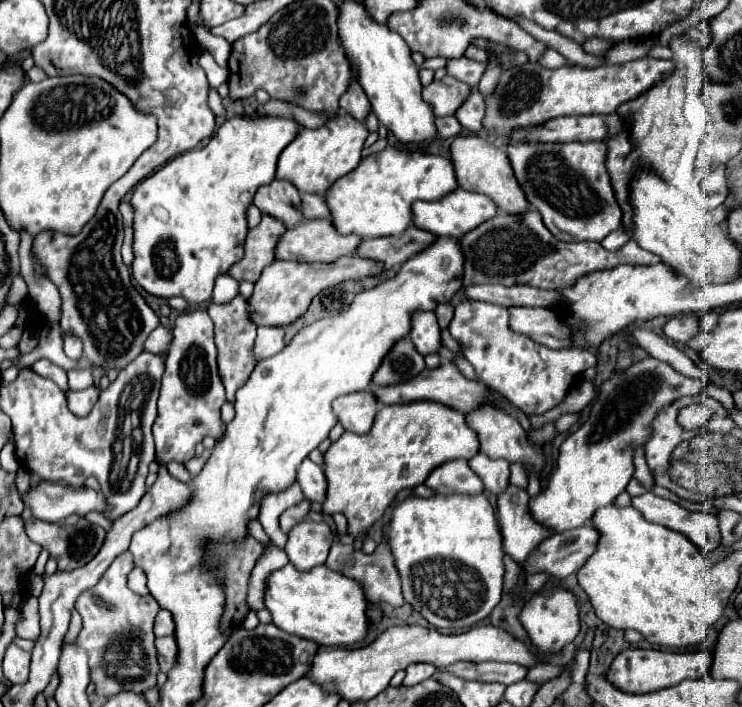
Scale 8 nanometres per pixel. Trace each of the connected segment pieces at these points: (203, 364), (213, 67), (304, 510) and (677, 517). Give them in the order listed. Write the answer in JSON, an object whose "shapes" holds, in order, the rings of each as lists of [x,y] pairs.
{"shapes":[[[[190,309],[176,319],[174,341],[166,357],[166,373],[158,399],[158,417],[154,421],[156,461],[186,463],[194,457],[196,445],[206,437],[222,435],[220,407],[226,403],[226,393],[216,365],[214,327],[206,311]]],[[[210,53],[200,55],[200,65],[204,67],[204,71],[206,71],[206,75],[208,75],[208,83],[210,83],[210,87],[218,87],[218,85],[222,85],[222,83],[228,79],[228,69],[218,67]]],[[[304,499],[302,503],[298,503],[298,505],[290,507],[290,509],[286,509],[286,511],[282,513],[280,529],[282,529],[284,533],[288,533],[296,523],[300,523],[300,521],[304,521],[304,519],[306,519],[308,511],[310,511],[310,501],[308,501],[308,499]]],[[[652,491],[632,497],[632,507],[638,509],[648,521],[660,523],[668,529],[686,535],[704,555],[712,553],[720,545],[718,519],[708,513],[692,513],[674,501],[662,499]]]]}

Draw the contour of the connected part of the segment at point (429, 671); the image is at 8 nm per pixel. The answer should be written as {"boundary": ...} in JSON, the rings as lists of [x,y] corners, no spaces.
{"boundary":[[[414,663],[406,669],[406,677],[404,677],[404,685],[416,685],[428,677],[432,677],[436,673],[434,665],[424,665],[424,663]]]}

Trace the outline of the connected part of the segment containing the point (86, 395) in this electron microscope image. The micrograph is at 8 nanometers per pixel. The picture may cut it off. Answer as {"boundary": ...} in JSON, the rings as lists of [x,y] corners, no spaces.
{"boundary":[[[88,387],[84,391],[66,391],[66,401],[68,401],[68,409],[72,413],[76,413],[78,417],[86,417],[90,413],[90,409],[94,407],[94,403],[98,401],[98,389],[96,387]]]}

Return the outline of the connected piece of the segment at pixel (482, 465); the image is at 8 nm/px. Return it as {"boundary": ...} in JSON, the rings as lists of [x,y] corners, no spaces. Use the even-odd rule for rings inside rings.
{"boundary":[[[478,451],[474,457],[468,459],[468,465],[472,467],[472,471],[478,477],[482,477],[484,489],[488,489],[490,493],[500,495],[500,491],[504,491],[508,487],[508,479],[510,479],[508,461],[490,459],[486,453]]]}

